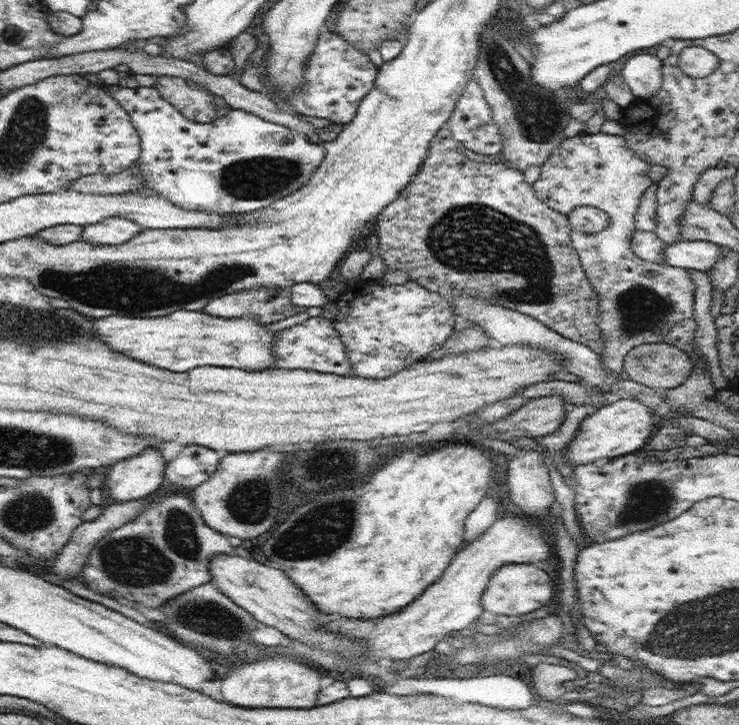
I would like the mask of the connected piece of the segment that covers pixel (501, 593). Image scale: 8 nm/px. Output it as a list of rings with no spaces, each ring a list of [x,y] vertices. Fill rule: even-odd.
[[[504,564],[492,573],[490,582],[482,593],[482,608],[495,616],[505,614],[512,619],[542,608],[554,594],[554,582],[548,573],[536,566]]]

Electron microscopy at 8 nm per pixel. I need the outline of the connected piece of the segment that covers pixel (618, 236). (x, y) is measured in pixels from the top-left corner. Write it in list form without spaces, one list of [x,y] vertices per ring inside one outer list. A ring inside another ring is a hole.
[[[602,131],[582,132],[571,138],[565,138],[550,158],[540,168],[540,178],[532,184],[534,194],[554,211],[570,215],[578,206],[595,206],[604,210],[609,225],[597,234],[587,234],[572,228],[570,238],[578,253],[584,274],[588,277],[592,289],[598,295],[598,313],[600,313],[600,331],[606,345],[602,352],[602,365],[606,371],[623,374],[626,353],[635,346],[644,343],[662,343],[666,333],[684,319],[694,318],[694,288],[692,275],[687,268],[678,268],[662,263],[650,263],[632,250],[630,239],[635,228],[635,215],[642,195],[655,182],[648,175],[652,164],[650,159],[634,153],[622,135],[604,134]]]

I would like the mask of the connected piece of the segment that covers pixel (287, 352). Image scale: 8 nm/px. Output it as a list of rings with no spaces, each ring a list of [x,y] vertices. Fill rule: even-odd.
[[[321,316],[309,317],[300,324],[277,332],[274,355],[276,355],[276,364],[274,364],[276,368],[302,368],[344,376],[353,375],[340,334],[330,319]]]

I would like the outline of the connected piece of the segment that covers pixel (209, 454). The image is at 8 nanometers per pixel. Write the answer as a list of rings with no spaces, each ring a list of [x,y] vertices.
[[[187,445],[177,456],[167,460],[165,479],[169,488],[196,489],[213,476],[221,458],[222,453],[199,445]]]

